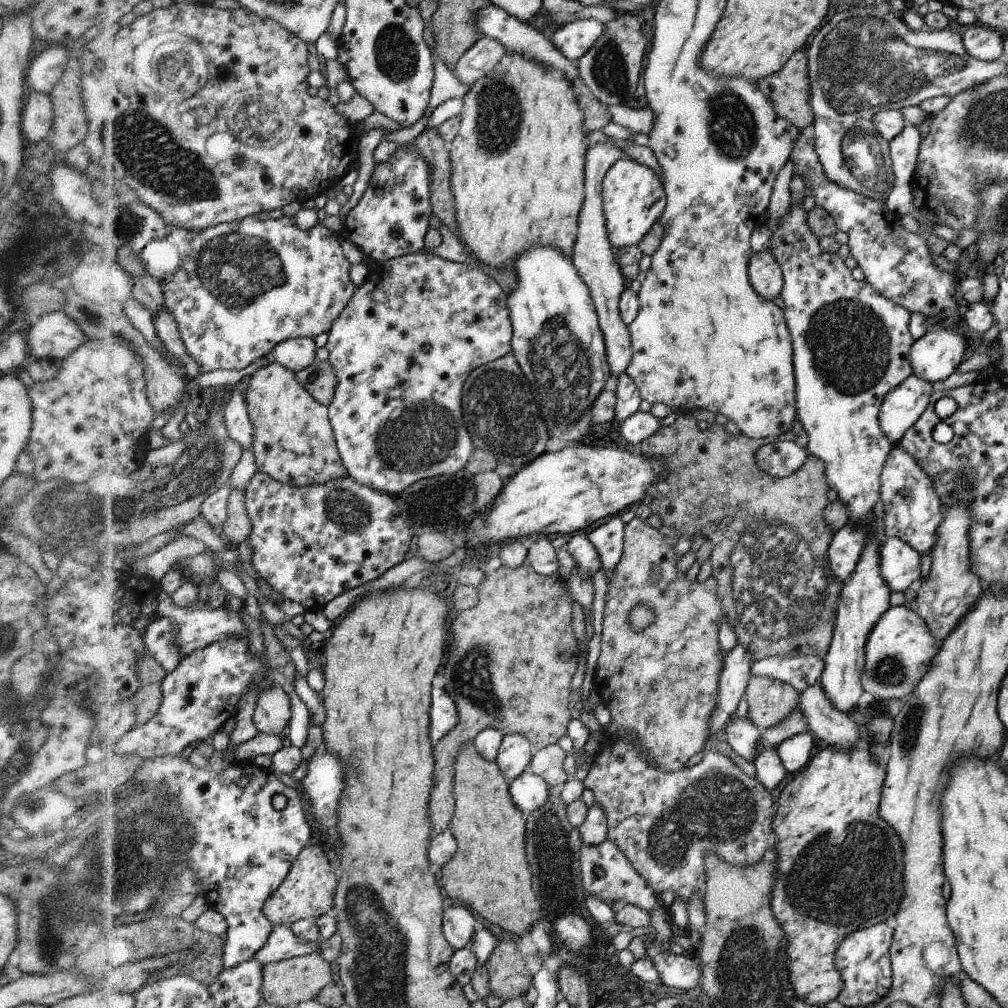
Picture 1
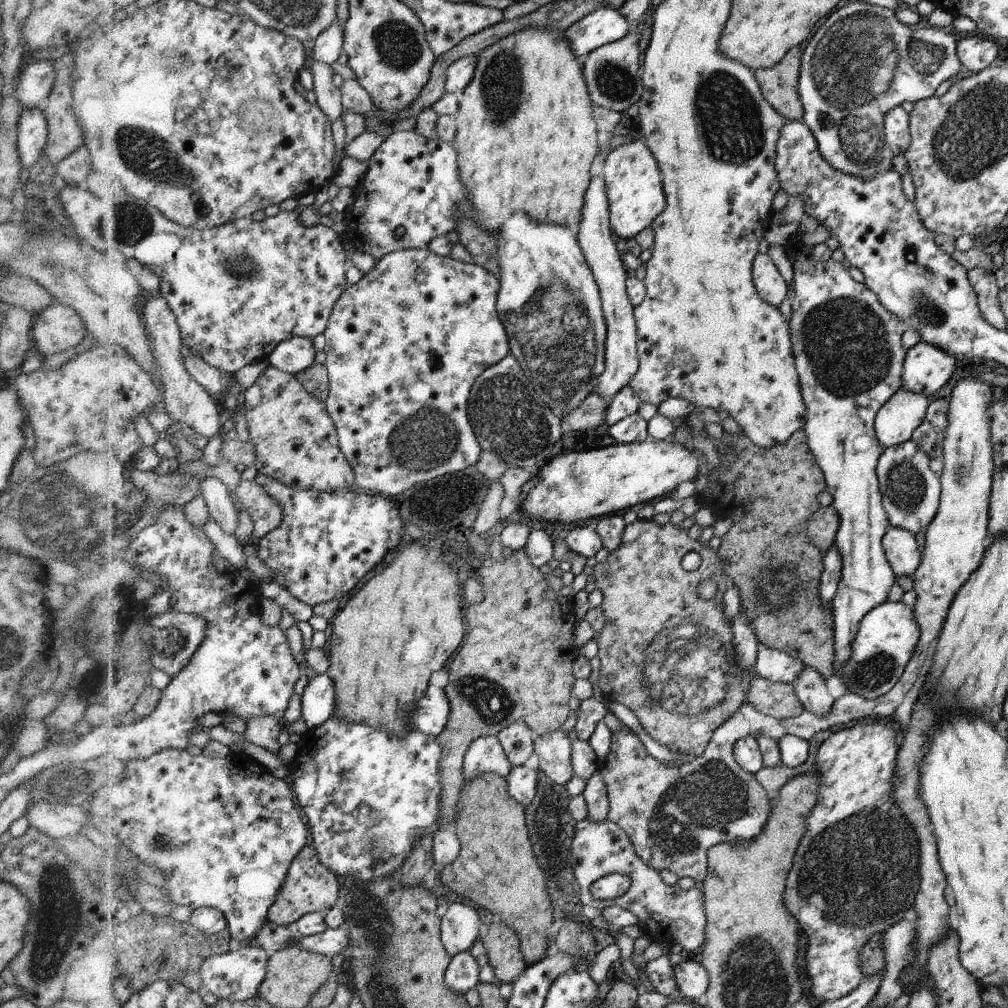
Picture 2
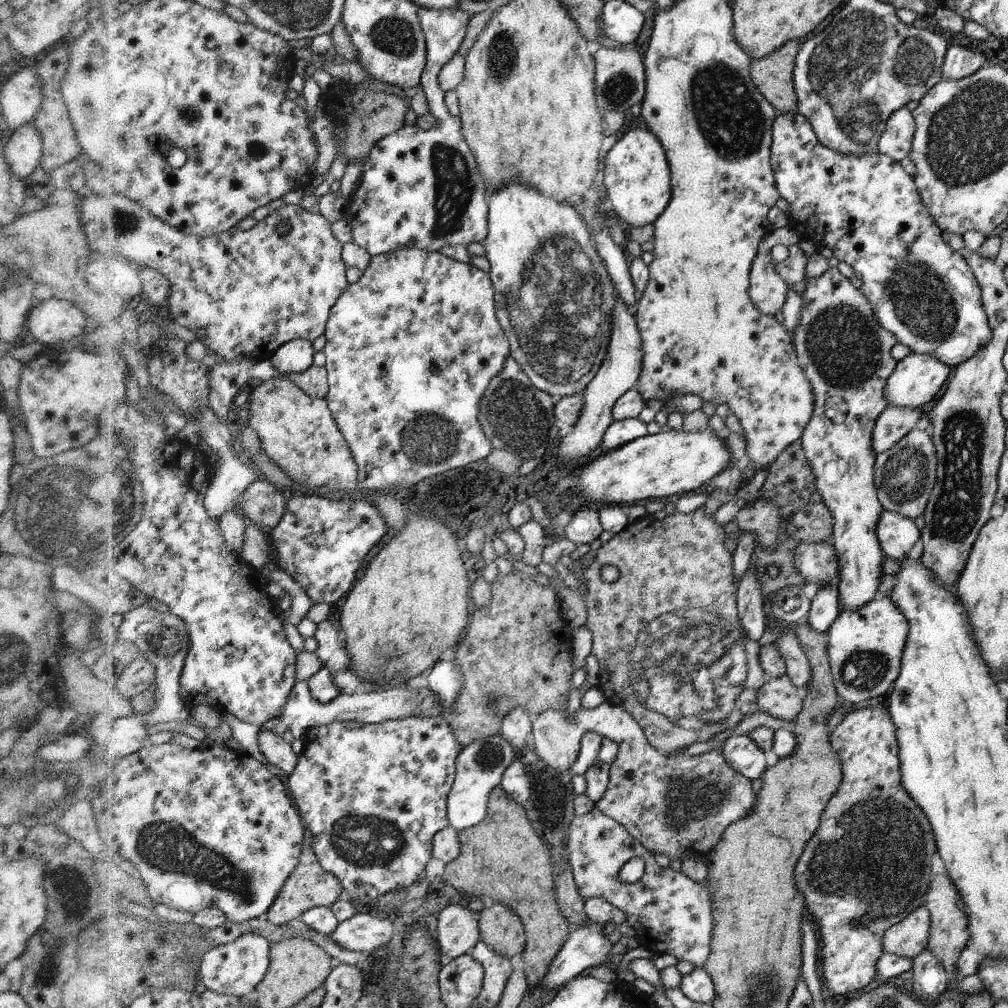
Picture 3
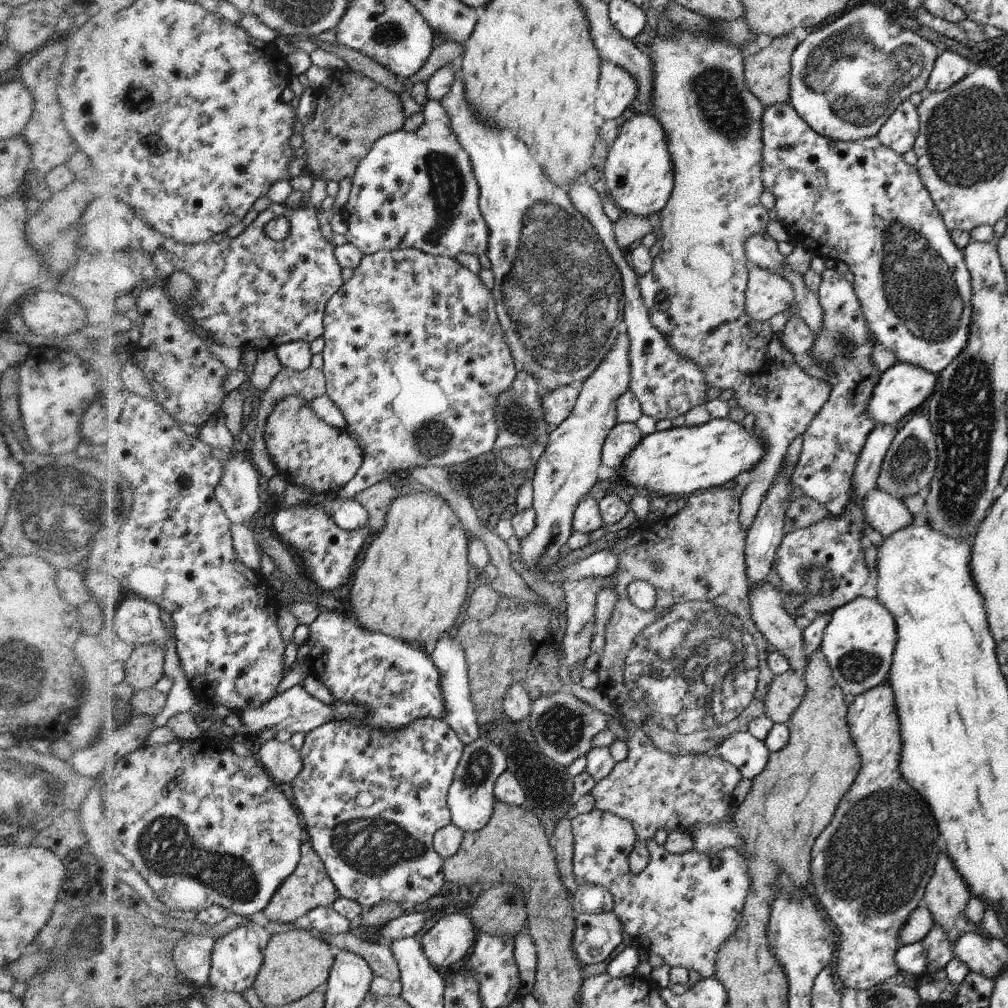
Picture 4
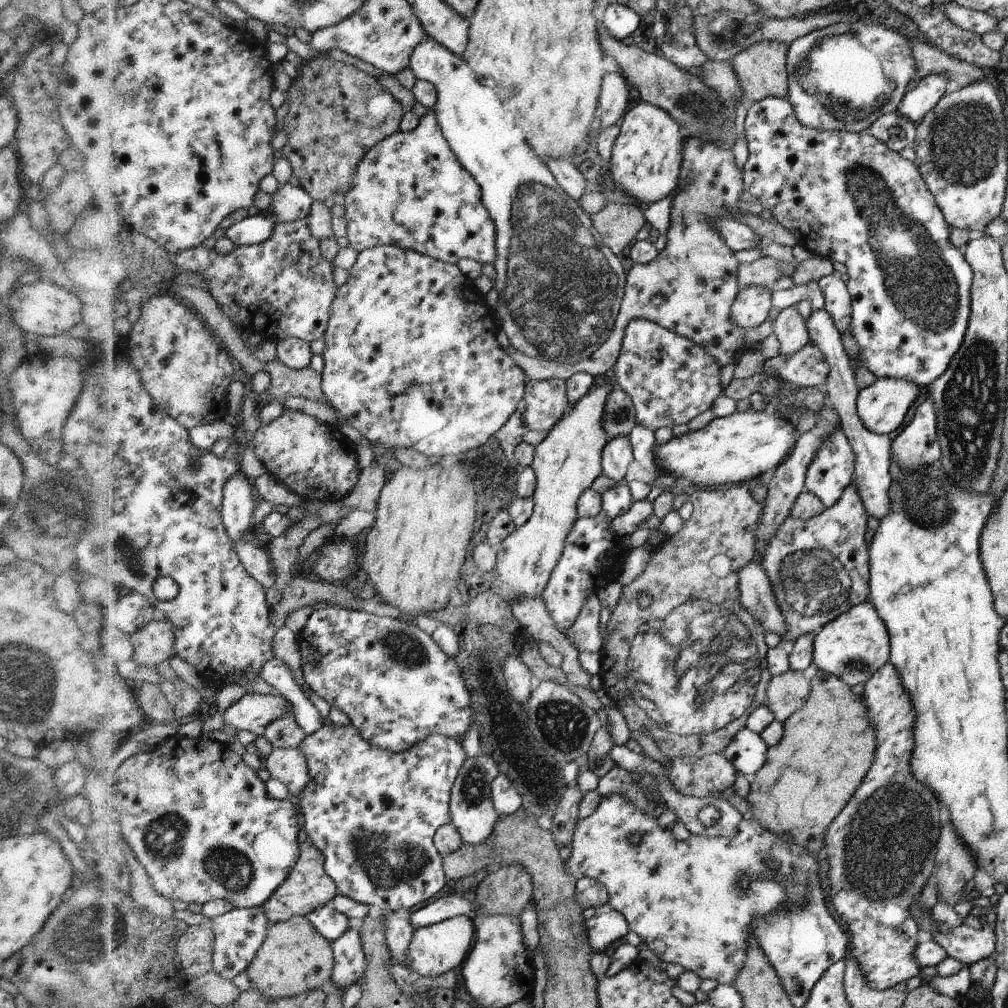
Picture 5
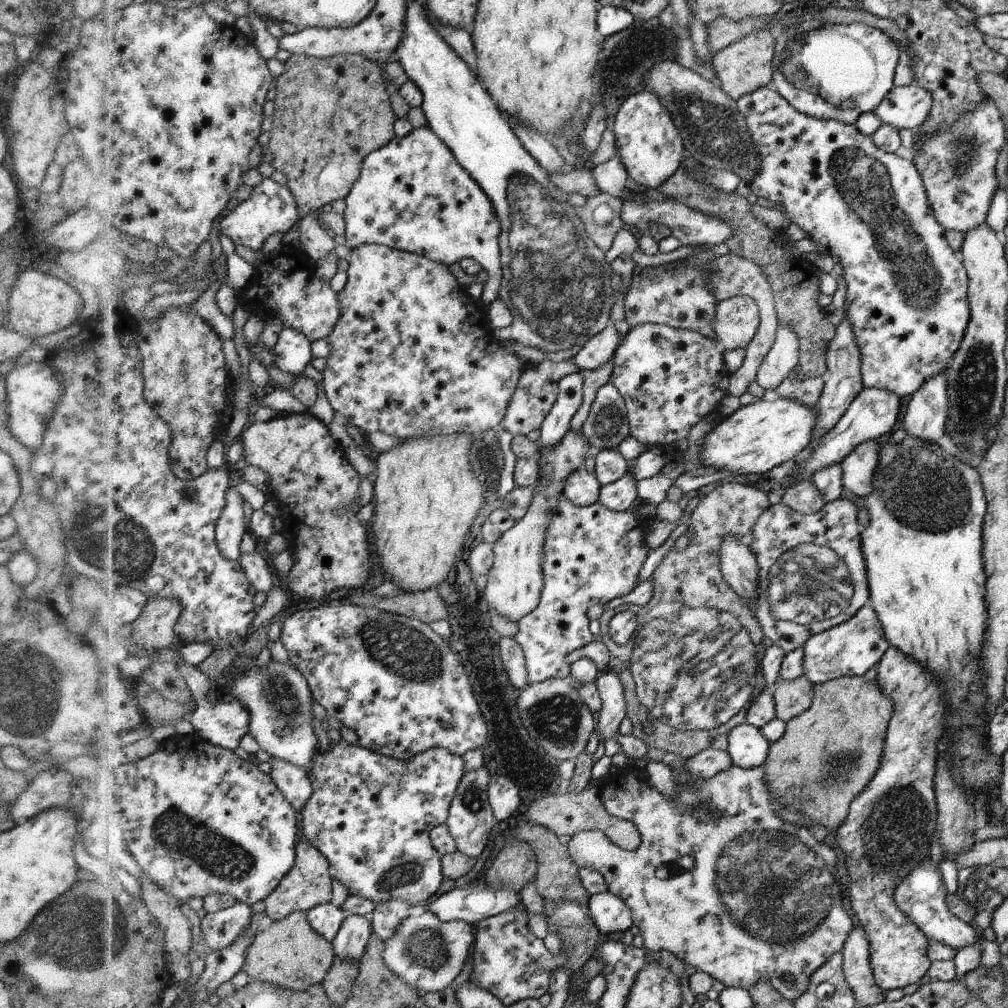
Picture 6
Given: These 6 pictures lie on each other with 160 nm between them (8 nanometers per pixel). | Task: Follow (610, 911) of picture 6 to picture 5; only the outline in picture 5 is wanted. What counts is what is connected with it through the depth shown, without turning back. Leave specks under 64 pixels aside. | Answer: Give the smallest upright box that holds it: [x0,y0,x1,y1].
[583,903,630,953]

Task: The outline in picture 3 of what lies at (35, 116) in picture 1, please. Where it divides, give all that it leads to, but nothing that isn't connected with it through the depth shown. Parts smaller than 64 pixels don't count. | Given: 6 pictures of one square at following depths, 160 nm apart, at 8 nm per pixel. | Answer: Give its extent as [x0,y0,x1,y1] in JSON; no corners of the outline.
[4,122,42,180]

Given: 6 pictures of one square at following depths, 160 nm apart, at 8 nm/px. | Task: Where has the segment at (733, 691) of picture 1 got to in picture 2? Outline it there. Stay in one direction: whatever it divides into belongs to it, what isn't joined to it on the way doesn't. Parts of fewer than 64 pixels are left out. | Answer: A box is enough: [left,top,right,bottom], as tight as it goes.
[732,614,761,670]

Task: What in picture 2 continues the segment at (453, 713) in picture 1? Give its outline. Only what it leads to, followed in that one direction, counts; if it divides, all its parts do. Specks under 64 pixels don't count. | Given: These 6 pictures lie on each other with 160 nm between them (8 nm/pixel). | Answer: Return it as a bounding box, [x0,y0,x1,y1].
[410,686,450,737]

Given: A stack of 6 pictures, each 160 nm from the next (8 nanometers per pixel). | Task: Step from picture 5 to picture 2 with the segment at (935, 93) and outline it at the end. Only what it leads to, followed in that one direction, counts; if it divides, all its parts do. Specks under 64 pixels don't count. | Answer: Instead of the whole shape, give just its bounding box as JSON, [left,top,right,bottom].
[958,36,998,73]

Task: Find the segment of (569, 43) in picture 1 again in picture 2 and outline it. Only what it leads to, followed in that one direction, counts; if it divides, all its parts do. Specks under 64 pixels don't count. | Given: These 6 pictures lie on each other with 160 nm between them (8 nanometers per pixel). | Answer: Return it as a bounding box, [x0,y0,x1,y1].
[566,6,628,56]

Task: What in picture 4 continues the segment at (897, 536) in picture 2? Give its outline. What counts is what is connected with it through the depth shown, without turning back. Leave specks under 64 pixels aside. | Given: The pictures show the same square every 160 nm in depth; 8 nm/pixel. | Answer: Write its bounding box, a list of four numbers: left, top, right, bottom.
[864,488,913,538]

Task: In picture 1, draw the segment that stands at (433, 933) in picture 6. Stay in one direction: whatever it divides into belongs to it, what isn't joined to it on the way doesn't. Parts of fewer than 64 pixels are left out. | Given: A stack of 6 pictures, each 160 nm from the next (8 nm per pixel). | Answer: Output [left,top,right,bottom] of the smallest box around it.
[443,906,474,950]

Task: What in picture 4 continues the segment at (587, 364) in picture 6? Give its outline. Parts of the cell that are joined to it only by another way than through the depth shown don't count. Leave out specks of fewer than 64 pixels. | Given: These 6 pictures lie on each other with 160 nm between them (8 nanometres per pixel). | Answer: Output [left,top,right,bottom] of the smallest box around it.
[638,26,831,532]

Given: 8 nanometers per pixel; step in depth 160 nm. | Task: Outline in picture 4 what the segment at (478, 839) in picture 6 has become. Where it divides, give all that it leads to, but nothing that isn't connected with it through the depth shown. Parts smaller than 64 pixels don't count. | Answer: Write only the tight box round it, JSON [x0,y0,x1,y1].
[447,737,508,832]

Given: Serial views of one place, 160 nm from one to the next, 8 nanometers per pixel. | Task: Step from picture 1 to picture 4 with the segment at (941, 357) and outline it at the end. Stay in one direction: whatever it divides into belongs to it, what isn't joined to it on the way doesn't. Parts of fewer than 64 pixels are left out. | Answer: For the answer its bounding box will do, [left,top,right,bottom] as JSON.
[868,362,936,426]

